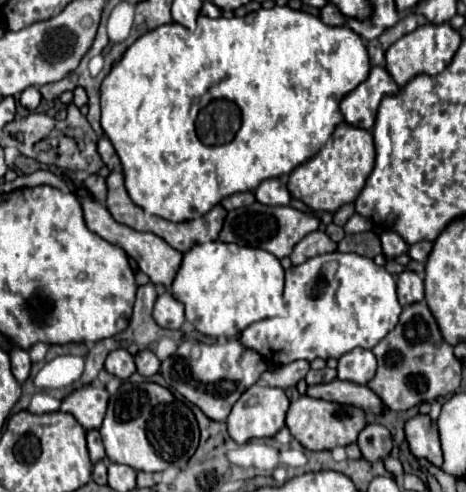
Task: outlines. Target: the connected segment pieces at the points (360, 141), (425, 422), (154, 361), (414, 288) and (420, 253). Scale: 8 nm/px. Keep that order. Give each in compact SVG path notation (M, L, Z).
M340 123L330 139L330 143L310 161L298 165L294 173L290 173L288 189L290 195L304 201L314 211L330 211L334 213L338 207L346 203L354 203L358 193L362 191L370 171L374 167L374 143L372 133L366 129L358 129L346 123Z
M416 415L406 423L406 439L408 439L410 451L416 457L428 459L434 465L442 465L438 429L428 415Z
M142 349L138 355L136 355L136 367L138 367L138 373L144 375L144 377L150 377L150 375L156 375L158 369L160 369L160 359L150 351L150 349Z
M402 271L398 277L398 299L400 299L400 305L410 305L410 303L416 303L416 301L422 301L424 299L424 285L422 285L422 279L414 273L414 271Z
M424 241L424 243L414 243L414 245L410 245L408 255L410 255L414 261L426 261L426 257L428 257L430 249L432 249L432 243L430 243L430 241Z

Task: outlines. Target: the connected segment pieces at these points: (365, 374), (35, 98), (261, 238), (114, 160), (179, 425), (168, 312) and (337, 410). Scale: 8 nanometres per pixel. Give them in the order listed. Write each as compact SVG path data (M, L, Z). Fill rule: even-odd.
M352 349L338 359L338 379L366 385L376 375L376 357L368 349Z
M28 87L28 89L20 95L20 103L22 103L26 109L30 109L30 111L34 111L34 109L40 105L40 99L42 99L42 95L40 95L38 87Z
M252 203L242 209L234 209L226 215L224 227L220 231L220 239L226 243L238 243L248 247L260 247L278 259L288 257L294 249L294 245L304 239L308 233L316 231L320 225L320 217L314 211L298 211L290 205L286 207L268 207L262 203Z
M102 137L98 141L98 153L100 153L100 157L102 157L102 161L106 163L108 169L114 169L120 163L120 159L118 159L118 155L116 155L116 151L114 151L114 147L112 147L108 137Z
M124 381L118 393L110 397L100 433L110 461L150 473L168 467L184 469L200 441L200 429L192 409L156 383Z
M162 293L154 305L154 319L164 329L180 329L184 325L184 305L170 293Z
M308 395L298 397L290 403L288 415L286 415L286 427L290 429L292 437L300 441L310 451L322 451L322 449L334 449L336 445L348 445L354 443L358 433L366 425L366 415L362 409L352 405L340 405L324 399L314 399Z

